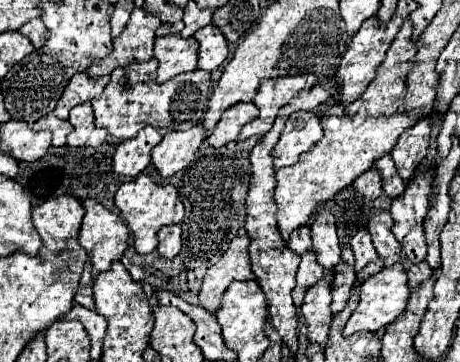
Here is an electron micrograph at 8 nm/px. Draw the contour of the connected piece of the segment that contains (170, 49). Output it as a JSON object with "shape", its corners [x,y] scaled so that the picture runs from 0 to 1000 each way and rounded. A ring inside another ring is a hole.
{"shape":[[[391,91],[343,102],[335,119],[335,157],[343,163],[343,229],[426,191],[430,113],[400,108]]]}

